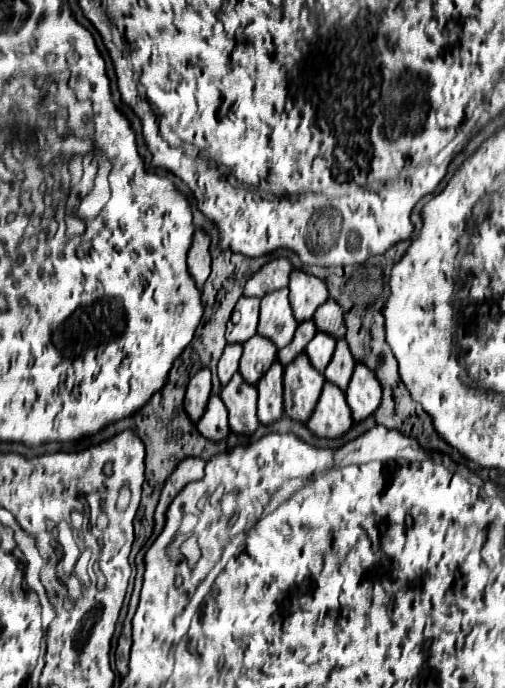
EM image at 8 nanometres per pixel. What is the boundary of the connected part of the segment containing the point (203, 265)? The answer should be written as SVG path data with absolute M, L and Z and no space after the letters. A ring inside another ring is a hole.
M204 231L194 233L194 241L188 251L188 271L194 277L196 287L202 289L210 275L210 237Z

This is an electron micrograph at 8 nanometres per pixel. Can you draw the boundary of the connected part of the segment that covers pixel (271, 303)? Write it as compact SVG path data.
M286 287L262 297L258 335L272 339L276 347L282 349L292 341L296 327L298 327L298 321L294 319Z

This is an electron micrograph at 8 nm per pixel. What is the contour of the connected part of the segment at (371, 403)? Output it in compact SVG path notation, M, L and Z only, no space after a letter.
M362 361L356 363L354 375L346 389L346 399L352 409L354 421L366 419L380 405L382 387L380 387L376 375Z

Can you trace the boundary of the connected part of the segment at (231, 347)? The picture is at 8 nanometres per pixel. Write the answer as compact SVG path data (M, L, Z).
M228 343L224 347L224 353L218 361L218 377L220 377L222 385L226 385L232 379L232 375L238 371L240 355L242 355L242 345L240 343Z

